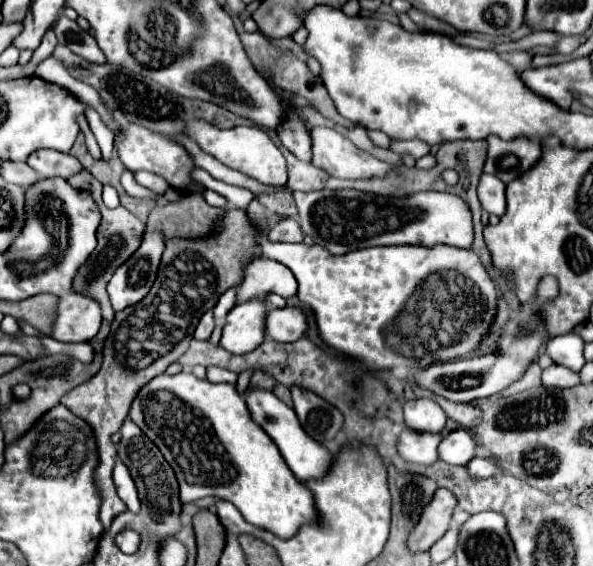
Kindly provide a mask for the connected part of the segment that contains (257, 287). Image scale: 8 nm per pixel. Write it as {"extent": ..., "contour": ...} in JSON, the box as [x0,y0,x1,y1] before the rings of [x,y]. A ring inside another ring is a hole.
{"extent":[238,257,296,303],"contour":[[[252,257],[244,265],[244,283],[238,287],[238,303],[250,299],[264,299],[266,293],[278,293],[284,299],[296,295],[296,277],[292,271],[268,257]]]}

